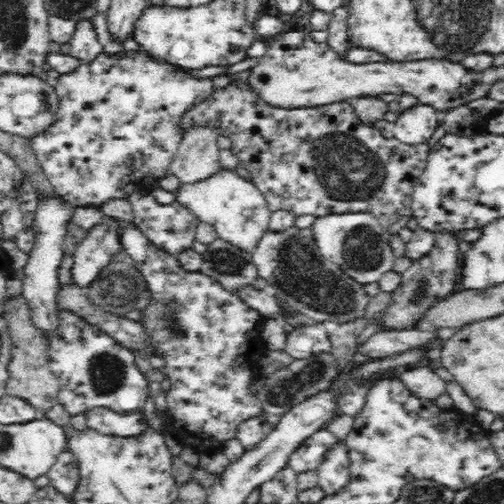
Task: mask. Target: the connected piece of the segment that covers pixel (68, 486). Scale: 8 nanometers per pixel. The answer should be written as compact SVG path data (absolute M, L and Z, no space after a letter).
M62 448L62 452L56 456L54 464L48 469L47 477L58 492L69 495L76 490L76 484L80 480L77 458L68 448Z

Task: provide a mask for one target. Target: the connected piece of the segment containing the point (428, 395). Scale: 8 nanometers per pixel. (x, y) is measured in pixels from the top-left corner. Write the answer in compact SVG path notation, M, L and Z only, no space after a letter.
M431 366L408 370L400 380L413 396L434 401L446 393L446 381L438 377Z

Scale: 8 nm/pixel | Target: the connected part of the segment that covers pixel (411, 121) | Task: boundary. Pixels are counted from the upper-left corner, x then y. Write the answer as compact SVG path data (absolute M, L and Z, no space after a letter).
M416 105L402 110L392 132L398 141L408 145L427 142L440 125L439 113L429 105Z

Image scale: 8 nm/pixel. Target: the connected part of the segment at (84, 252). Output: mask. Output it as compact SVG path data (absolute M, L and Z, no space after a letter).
M107 219L85 231L73 255L72 282L85 291L98 278L98 272L121 252L119 240L120 222Z

